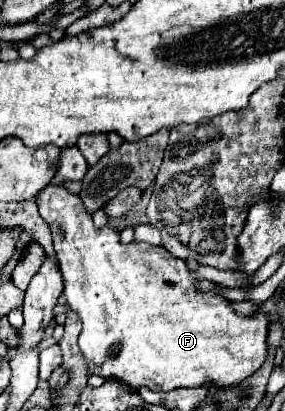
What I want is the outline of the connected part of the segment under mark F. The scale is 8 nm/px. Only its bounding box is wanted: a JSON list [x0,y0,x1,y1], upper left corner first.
[35,186,269,390]

